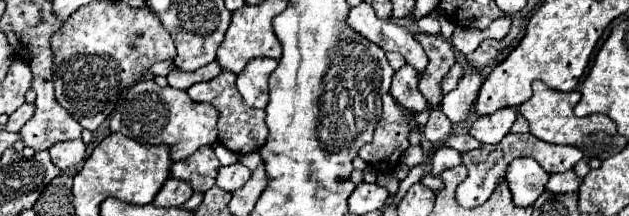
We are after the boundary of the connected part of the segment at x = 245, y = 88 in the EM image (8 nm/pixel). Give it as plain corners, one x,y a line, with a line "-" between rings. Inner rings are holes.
273,58
251,60
249,66
237,76
237,90
243,96
243,102
251,108
265,108
269,102
267,78
277,68

